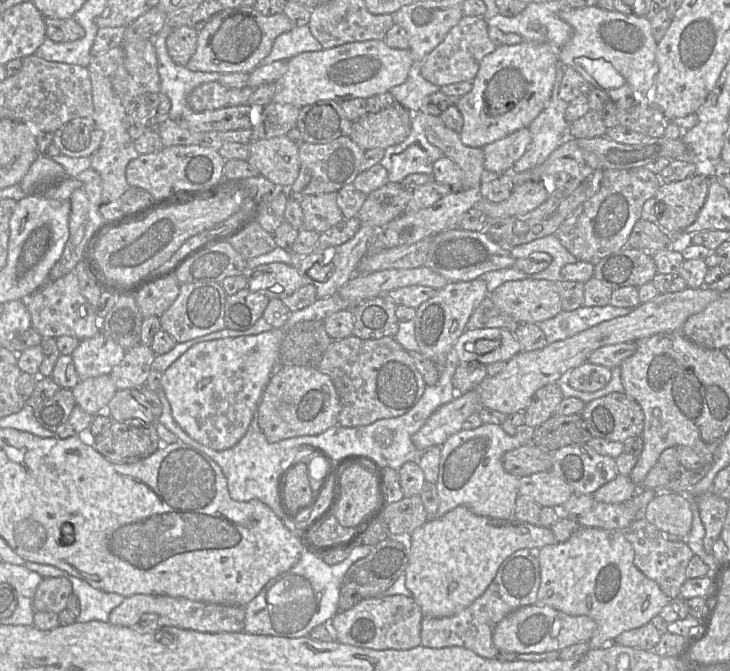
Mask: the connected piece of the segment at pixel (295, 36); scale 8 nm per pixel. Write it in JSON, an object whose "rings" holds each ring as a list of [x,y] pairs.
{"rings":[[[308,25],[295,26],[275,39],[271,52],[263,60],[263,64],[270,64],[278,60],[289,60],[300,53],[322,49],[324,48],[312,35]]]}

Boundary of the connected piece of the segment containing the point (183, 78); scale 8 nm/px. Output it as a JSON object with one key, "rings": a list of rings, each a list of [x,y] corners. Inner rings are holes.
{"rings":[[[165,24],[153,38],[153,42],[157,55],[160,92],[171,101],[169,117],[180,120],[189,112],[193,112],[187,103],[190,92],[203,83],[219,81],[224,73],[191,71],[176,64],[169,55],[166,45],[167,37],[172,30],[172,27]]]}

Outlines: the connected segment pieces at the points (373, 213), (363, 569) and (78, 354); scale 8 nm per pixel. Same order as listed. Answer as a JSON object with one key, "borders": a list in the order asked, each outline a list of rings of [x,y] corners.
{"borders":[[[[387,183],[366,195],[357,219],[376,229],[382,229],[388,222],[398,218],[411,199],[410,189],[400,183]]],[[[390,536],[372,547],[364,558],[354,562],[344,575],[339,593],[338,611],[347,611],[360,601],[381,595],[388,590],[397,579],[406,574],[410,554],[410,537],[398,538]]],[[[104,333],[81,340],[72,353],[80,380],[111,373],[125,356],[125,350]]]]}

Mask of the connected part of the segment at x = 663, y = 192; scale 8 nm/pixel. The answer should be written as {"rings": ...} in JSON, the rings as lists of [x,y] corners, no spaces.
{"rings":[[[695,174],[685,180],[662,184],[655,194],[654,215],[661,229],[676,235],[690,226],[704,205],[710,177]]]}

